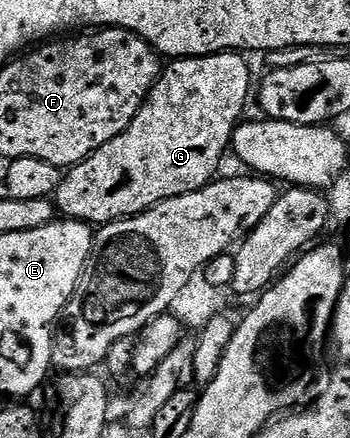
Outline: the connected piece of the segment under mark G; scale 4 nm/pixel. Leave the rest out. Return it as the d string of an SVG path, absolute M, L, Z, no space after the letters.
M224 52L168 61L155 87L143 101L143 107L137 116L133 116L129 128L97 148L84 162L77 163L64 173L53 195L58 213L67 220L106 224L116 222L119 218L132 218L135 214L161 204L161 200L203 189L220 173L219 161L223 153L228 153L231 135L244 117L247 97L253 94L251 66L243 58L246 57L239 52Z

